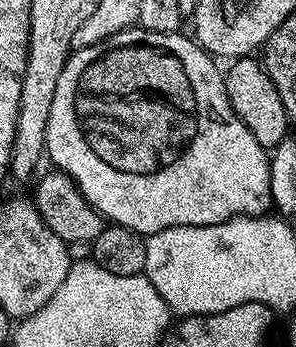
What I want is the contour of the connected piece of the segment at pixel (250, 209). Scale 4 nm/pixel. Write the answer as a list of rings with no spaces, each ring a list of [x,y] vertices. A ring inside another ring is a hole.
[[[132,27],[114,33],[112,37],[106,37],[101,43],[93,43],[84,49],[77,49],[68,57],[65,67],[61,71],[61,79],[57,79],[57,91],[53,95],[53,107],[49,107],[49,123],[45,131],[45,143],[47,144],[45,153],[52,161],[54,168],[58,172],[67,174],[75,180],[75,186],[81,191],[84,199],[93,206],[99,214],[102,215],[110,224],[120,225],[126,229],[132,229],[134,233],[140,235],[150,235],[157,231],[165,231],[169,227],[185,227],[186,225],[216,225],[217,223],[225,223],[233,220],[234,217],[261,217],[264,216],[272,208],[273,202],[271,199],[271,162],[269,160],[268,150],[261,147],[261,143],[257,143],[257,139],[253,139],[253,134],[250,133],[249,127],[245,127],[245,123],[241,123],[241,119],[233,111],[233,107],[229,103],[229,95],[225,91],[225,83],[223,82],[223,73],[218,69],[216,58],[207,53],[198,41],[192,39],[190,36],[183,37],[182,32],[177,33],[162,33],[161,31],[149,31],[148,29],[141,29]]]

